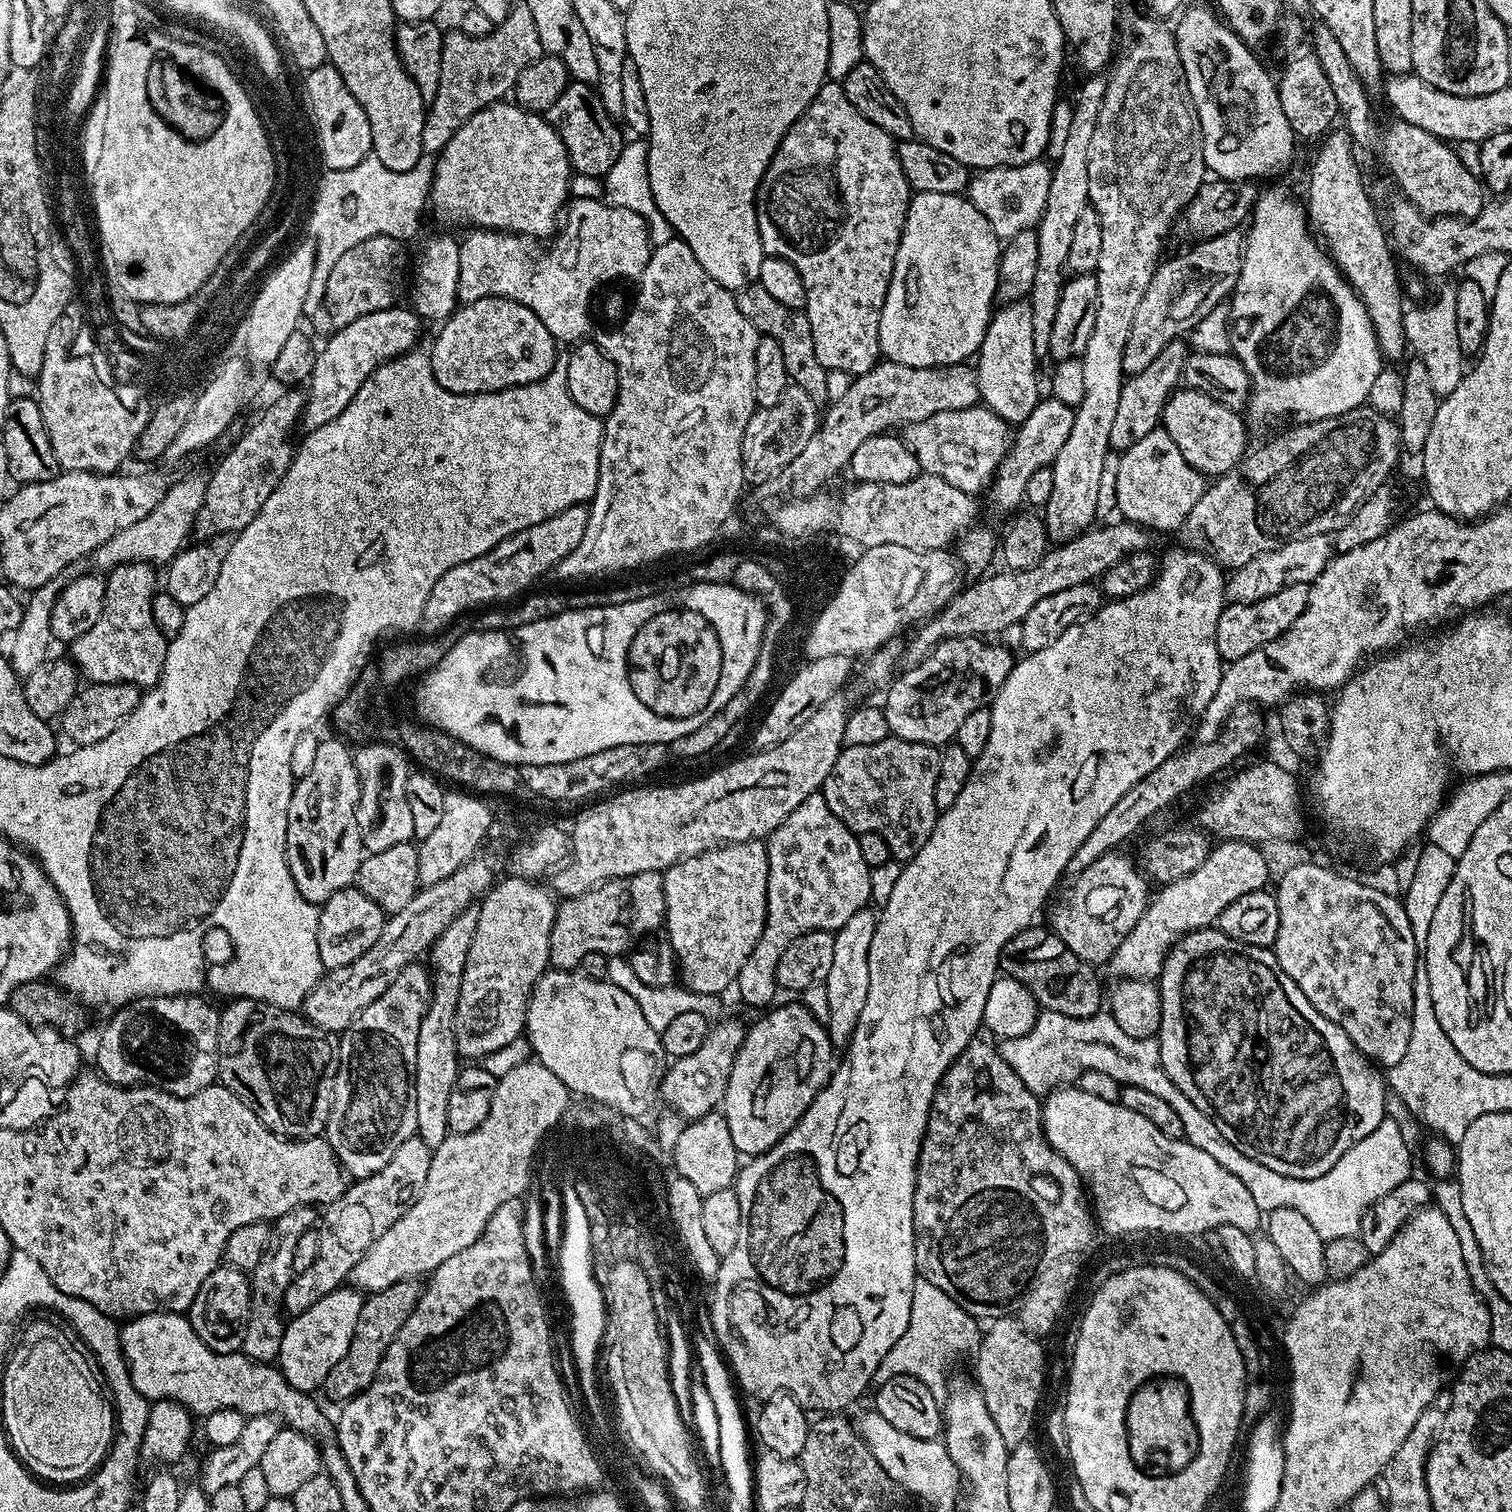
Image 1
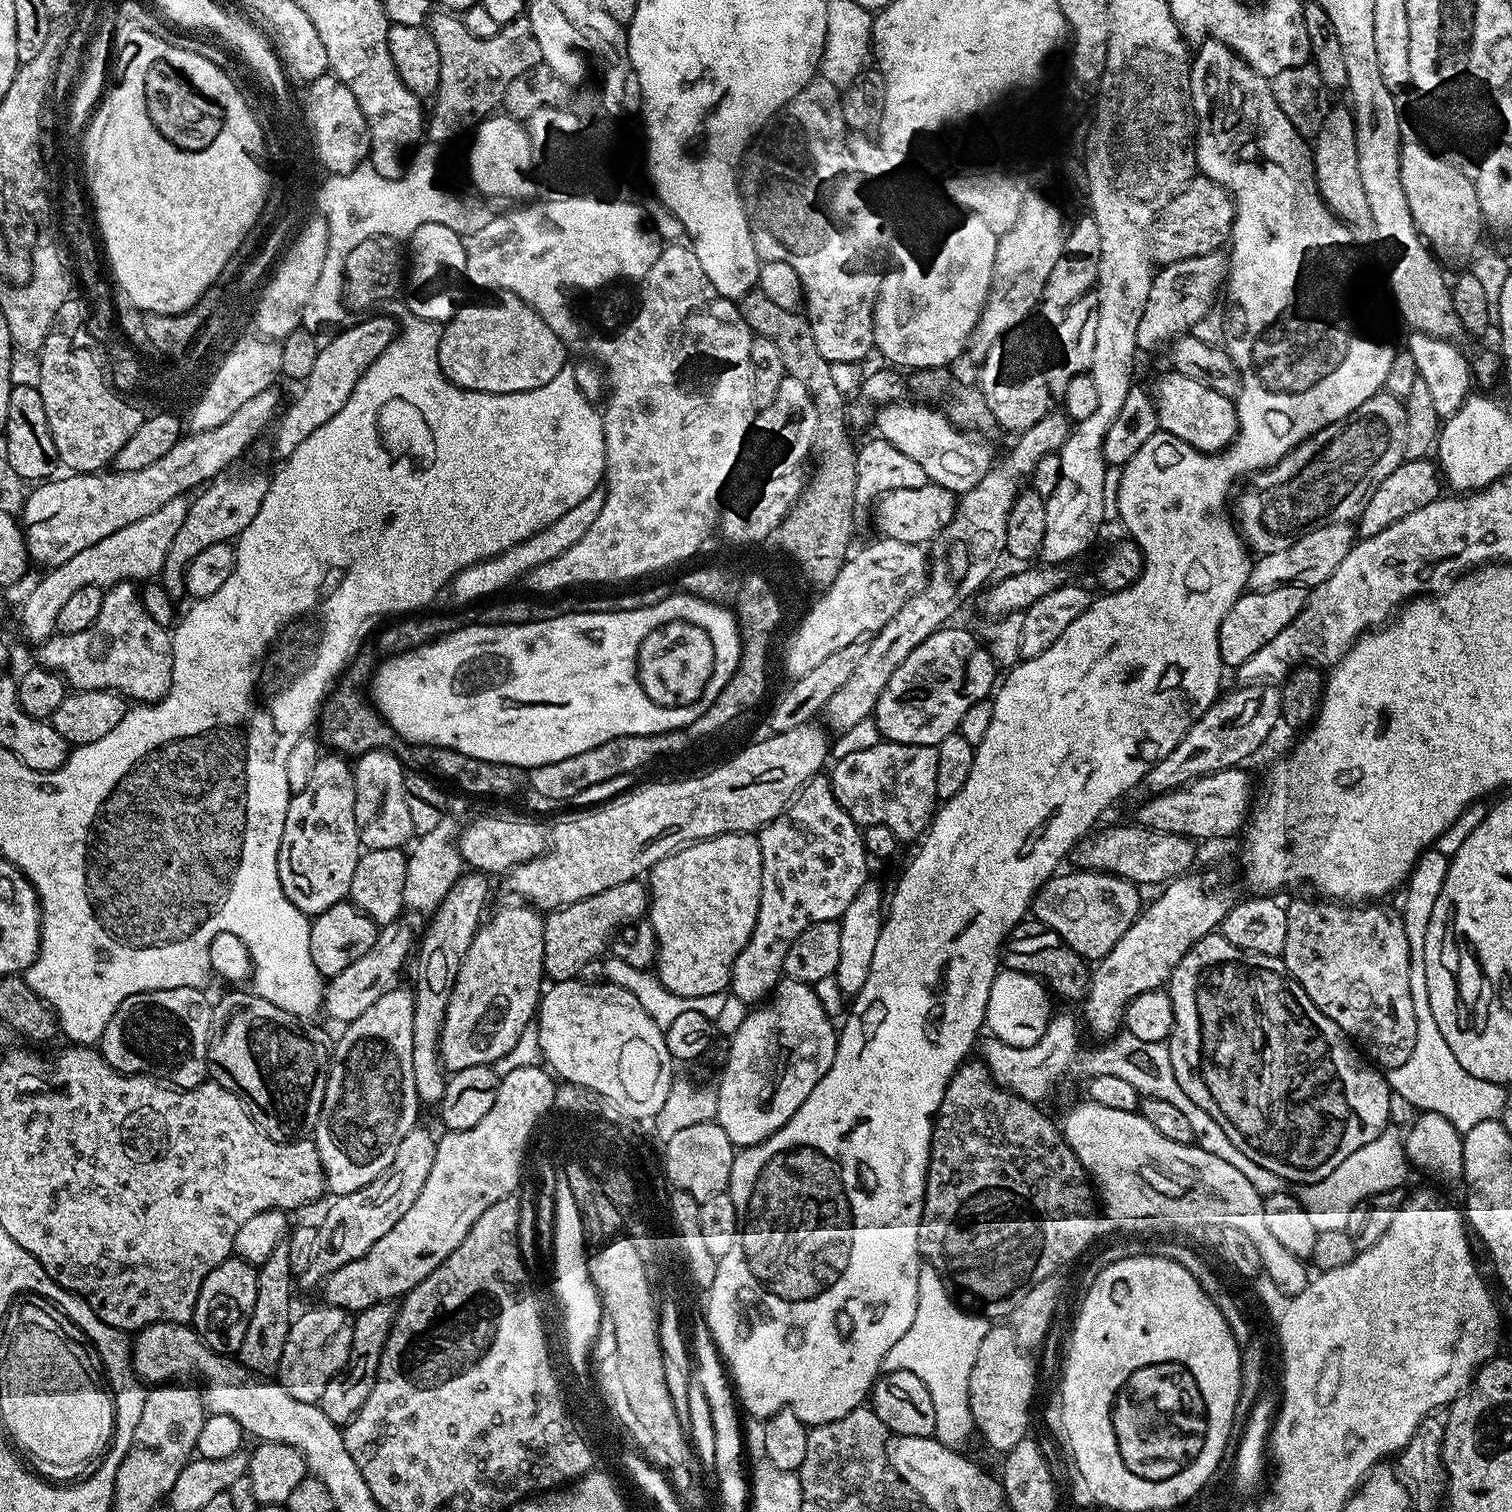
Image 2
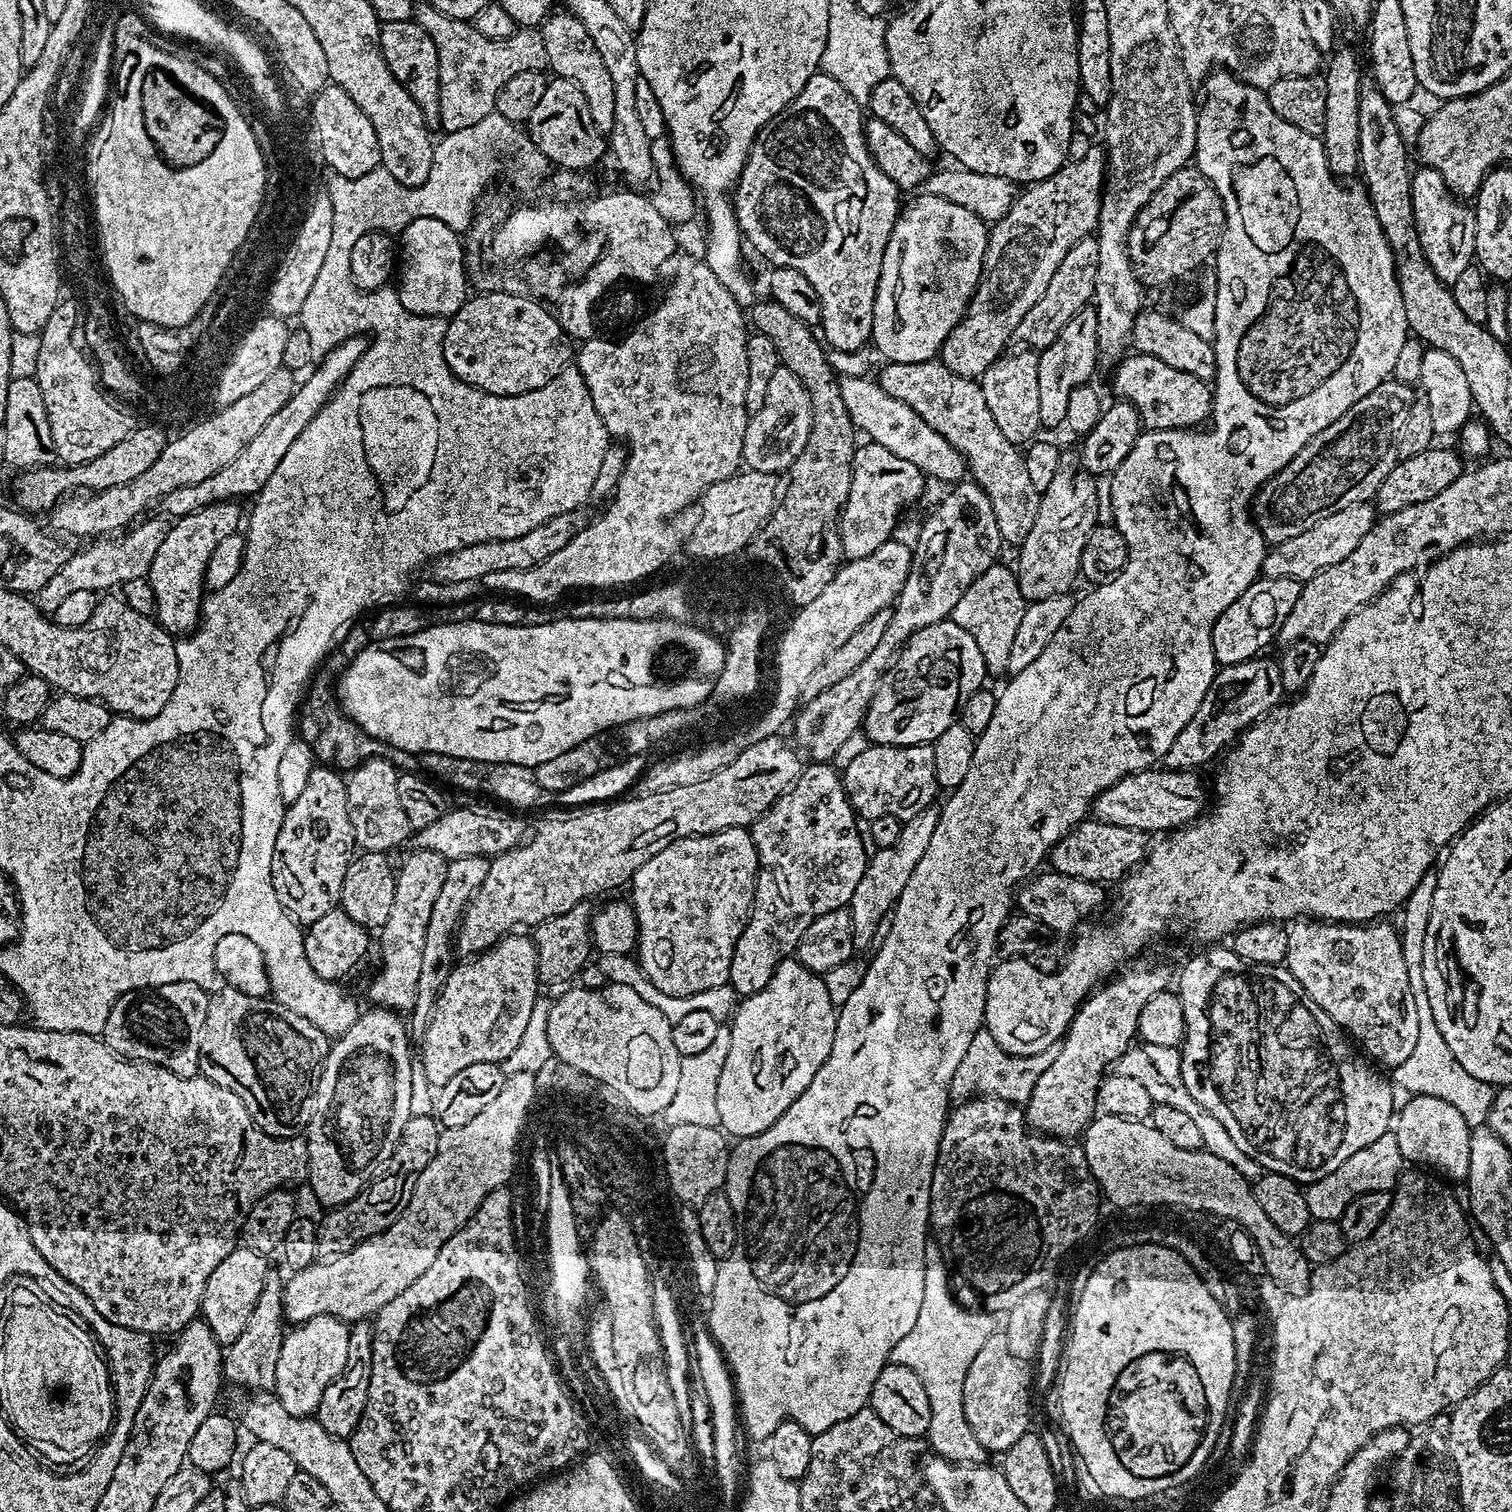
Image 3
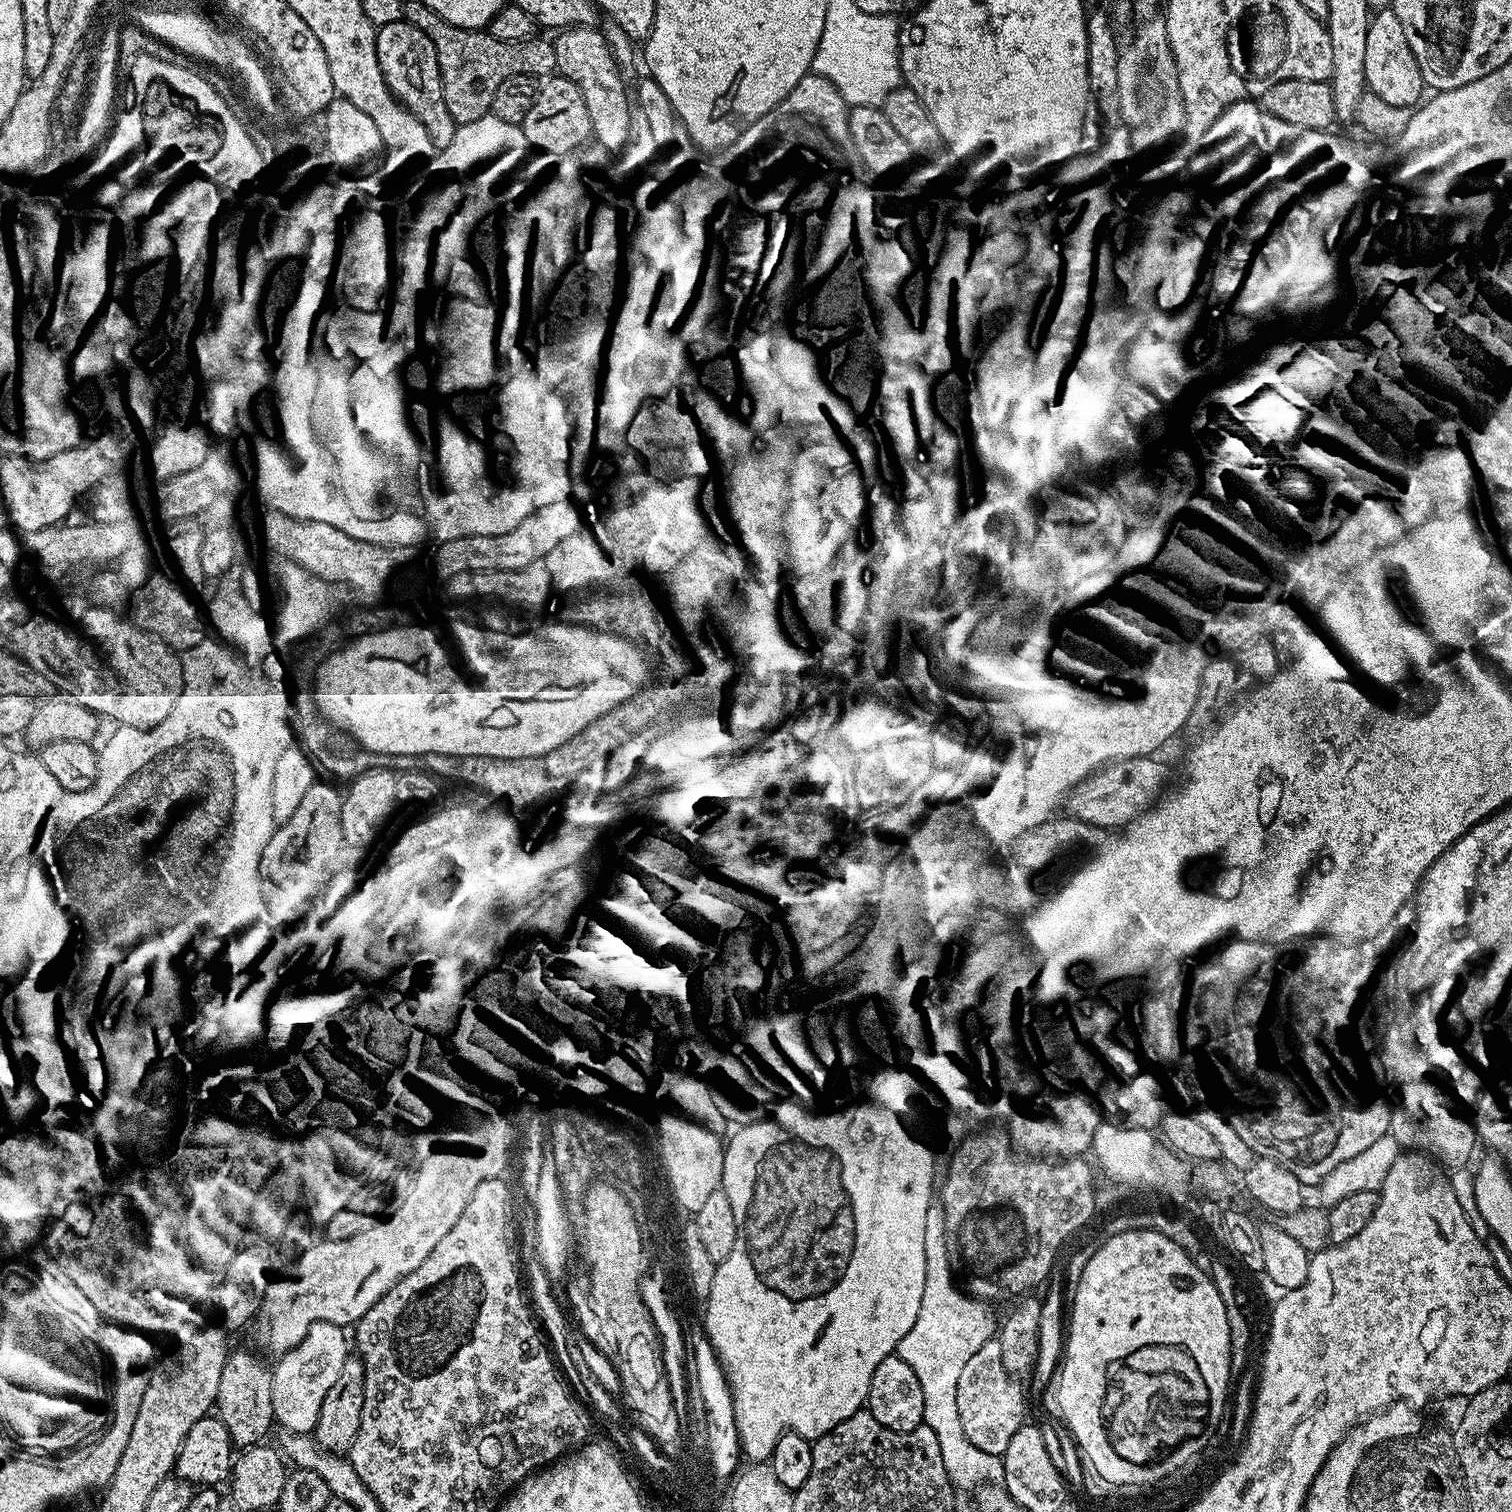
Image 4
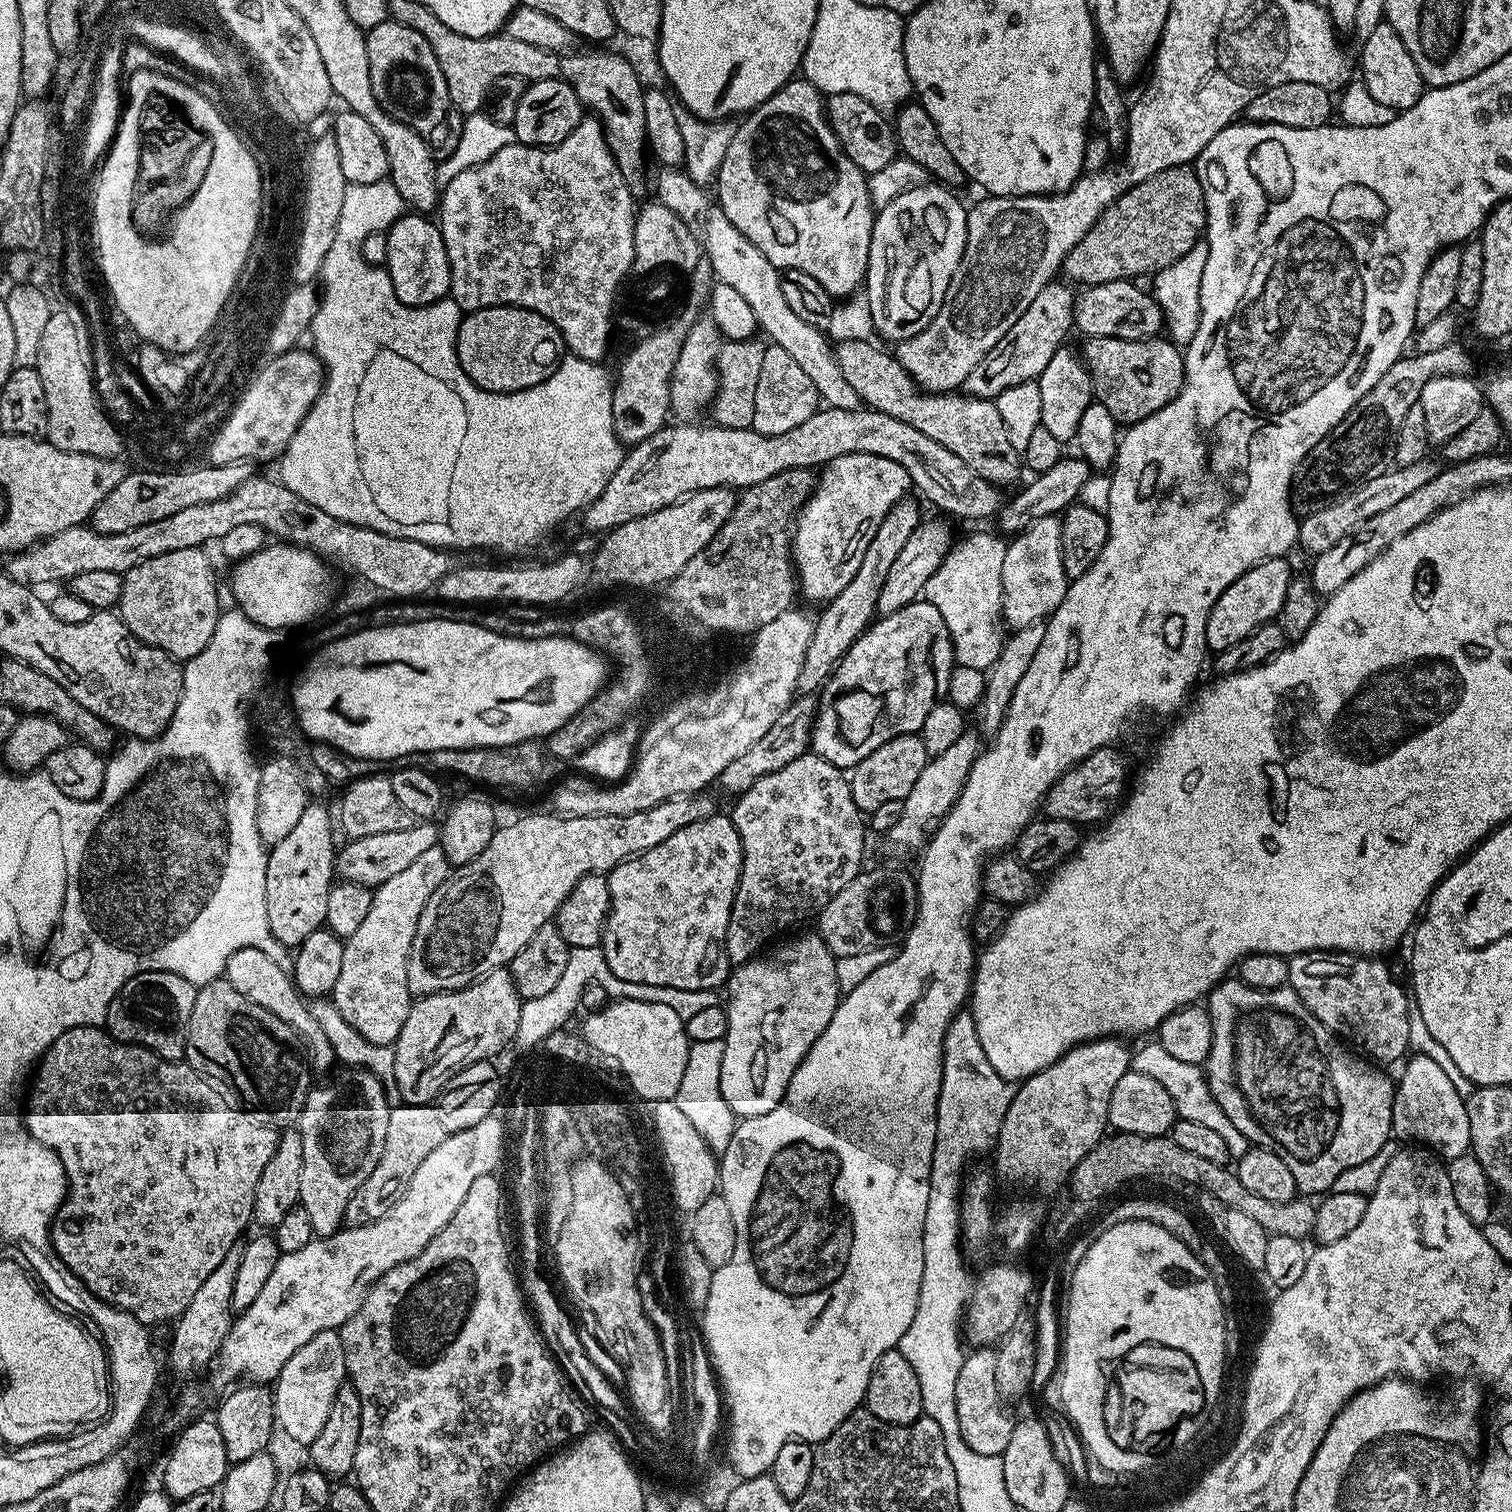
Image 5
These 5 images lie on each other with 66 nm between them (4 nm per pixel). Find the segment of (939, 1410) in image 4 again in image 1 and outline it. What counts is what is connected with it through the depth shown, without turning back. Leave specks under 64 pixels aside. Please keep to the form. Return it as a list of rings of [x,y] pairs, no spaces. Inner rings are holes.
[[[916,1279],[906,1334],[902,1334],[886,1358],[882,1358],[874,1377],[875,1383],[884,1384],[895,1376],[913,1376],[928,1387],[930,1394],[937,1398],[947,1397],[950,1392],[948,1363],[958,1359],[963,1352],[971,1353],[977,1347],[976,1324],[977,1317],[969,1314],[954,1298],[950,1298],[950,1294],[938,1290],[934,1282]]]

